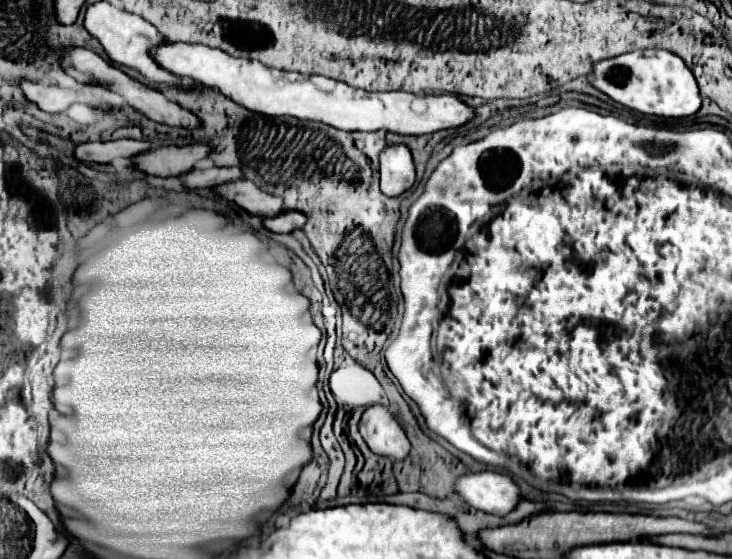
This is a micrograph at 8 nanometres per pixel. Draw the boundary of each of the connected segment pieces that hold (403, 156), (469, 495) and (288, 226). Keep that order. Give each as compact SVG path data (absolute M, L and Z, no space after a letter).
M405 143L385 145L379 153L381 191L389 197L397 197L415 183L415 167L411 149Z
M495 471L465 473L455 479L455 491L475 509L507 515L519 503L519 489L509 475Z
M283 211L277 217L263 219L263 225L273 233L293 233L295 229L301 229L307 223L307 217L299 211Z

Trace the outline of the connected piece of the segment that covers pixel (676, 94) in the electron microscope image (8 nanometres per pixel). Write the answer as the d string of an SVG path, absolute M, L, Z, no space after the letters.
M637 49L637 51L629 51L611 59L603 59L599 63L593 65L593 73L591 73L591 85L603 93L607 93L613 101L635 109L639 113L645 115L659 115L659 117L687 117L699 111L701 107L701 97L699 97L699 89L697 89L697 81L691 73L691 69L685 65L685 61L667 51L667 49Z

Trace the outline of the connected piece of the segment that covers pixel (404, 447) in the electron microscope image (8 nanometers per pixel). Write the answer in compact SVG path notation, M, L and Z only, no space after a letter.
M369 405L361 417L359 431L373 453L405 459L411 449L405 431L385 405Z

